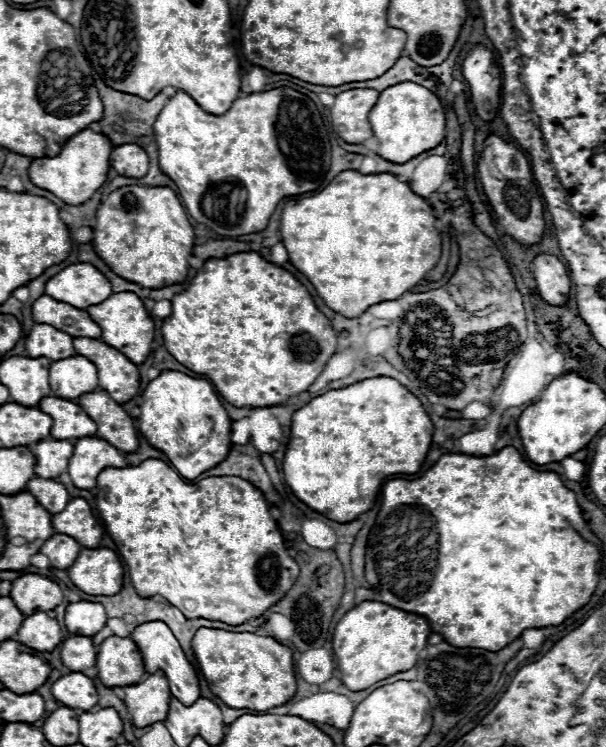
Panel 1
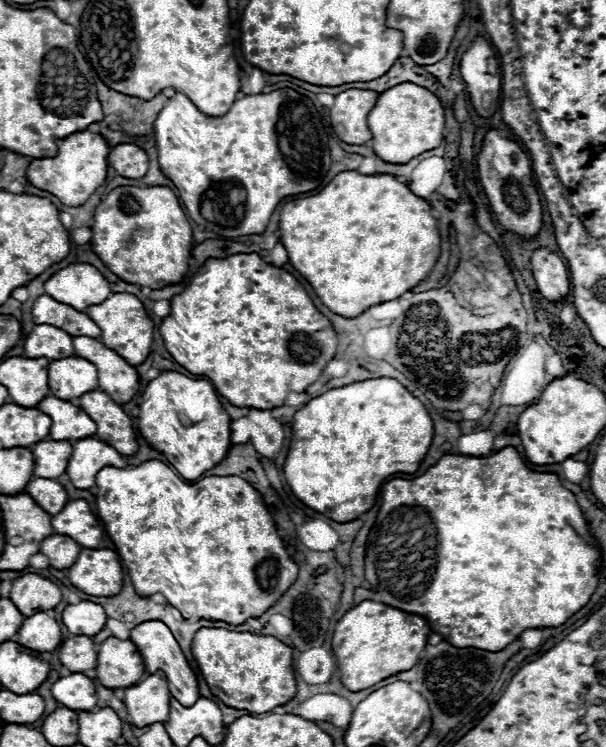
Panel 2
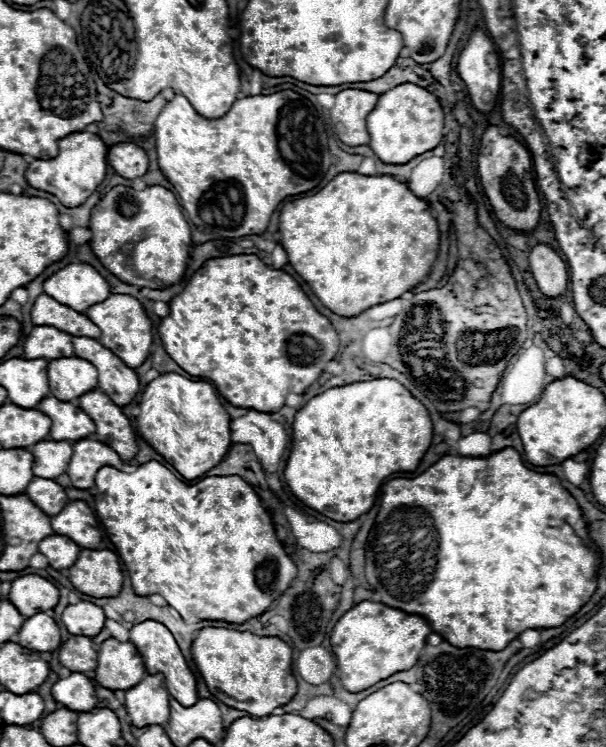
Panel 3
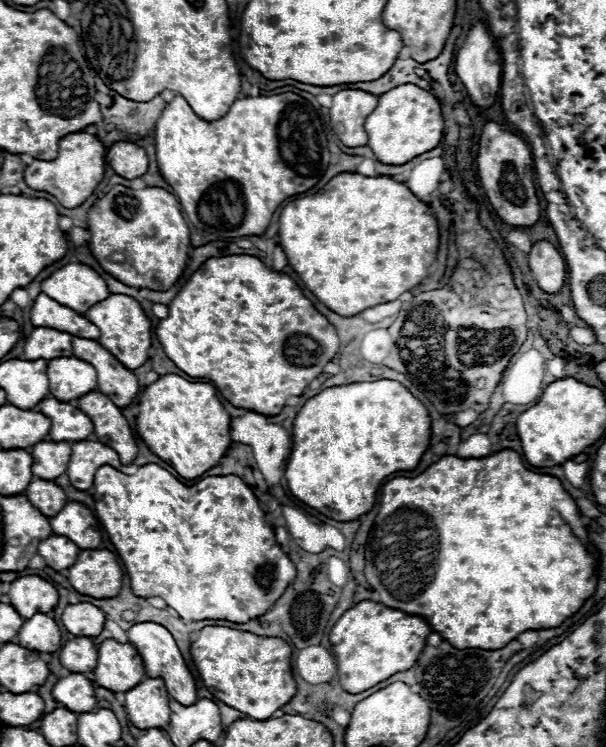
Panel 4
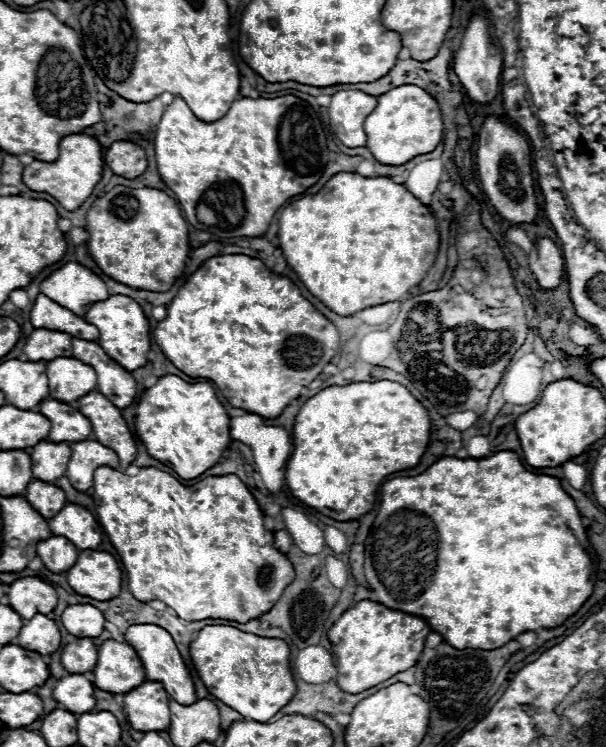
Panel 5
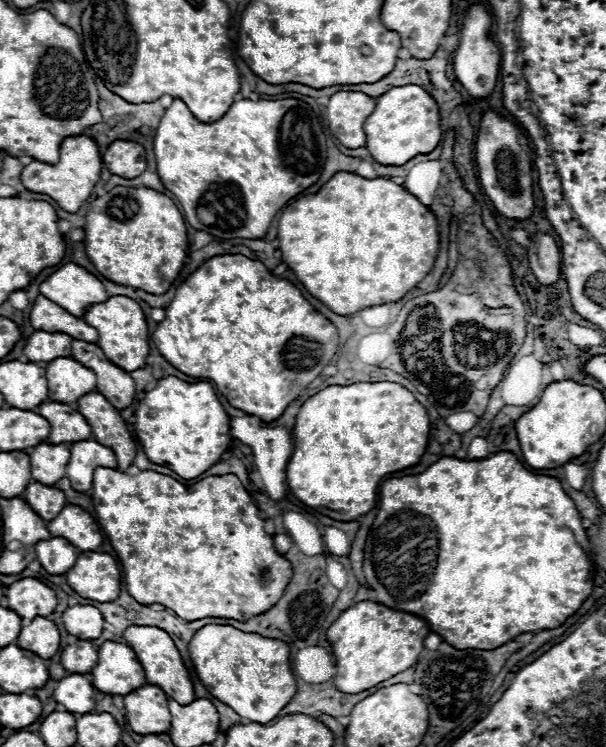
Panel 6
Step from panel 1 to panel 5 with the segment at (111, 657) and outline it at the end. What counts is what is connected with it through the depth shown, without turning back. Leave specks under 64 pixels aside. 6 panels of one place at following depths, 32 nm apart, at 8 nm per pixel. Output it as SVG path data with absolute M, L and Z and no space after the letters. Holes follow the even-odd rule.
M106 640L98 648L98 662L92 670L98 688L112 694L126 694L144 682L144 666L130 644Z

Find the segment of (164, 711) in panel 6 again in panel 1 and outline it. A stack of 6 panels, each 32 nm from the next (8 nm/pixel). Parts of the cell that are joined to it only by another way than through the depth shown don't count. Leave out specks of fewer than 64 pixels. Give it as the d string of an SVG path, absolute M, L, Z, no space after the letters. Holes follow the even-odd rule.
M154 672L142 682L124 686L124 704L132 714L132 722L138 728L154 722L164 722L170 704L170 686L164 672Z

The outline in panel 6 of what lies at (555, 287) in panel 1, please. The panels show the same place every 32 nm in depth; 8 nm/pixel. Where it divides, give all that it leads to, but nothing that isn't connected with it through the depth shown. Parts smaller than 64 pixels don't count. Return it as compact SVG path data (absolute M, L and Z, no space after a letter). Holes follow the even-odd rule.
M536 234L528 250L528 260L530 260L530 270L534 272L540 284L552 286L558 282L562 258L560 258L560 248L556 246L552 236Z

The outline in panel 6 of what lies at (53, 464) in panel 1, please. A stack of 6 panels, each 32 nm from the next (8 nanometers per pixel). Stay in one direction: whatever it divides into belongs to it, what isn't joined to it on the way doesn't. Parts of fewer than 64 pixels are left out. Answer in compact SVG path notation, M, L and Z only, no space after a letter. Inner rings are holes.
M40 442L30 452L32 478L40 484L50 486L66 474L68 460L70 460L70 448L66 444Z

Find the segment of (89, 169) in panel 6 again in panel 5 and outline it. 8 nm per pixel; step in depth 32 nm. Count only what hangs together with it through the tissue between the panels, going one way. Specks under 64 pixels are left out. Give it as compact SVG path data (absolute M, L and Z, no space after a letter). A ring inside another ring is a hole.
M70 134L70 136L64 136L60 142L58 160L54 162L34 160L24 168L22 180L30 190L46 192L54 196L66 210L76 210L92 194L94 186L100 182L102 168L104 168L104 154L102 154L100 142L88 134Z

